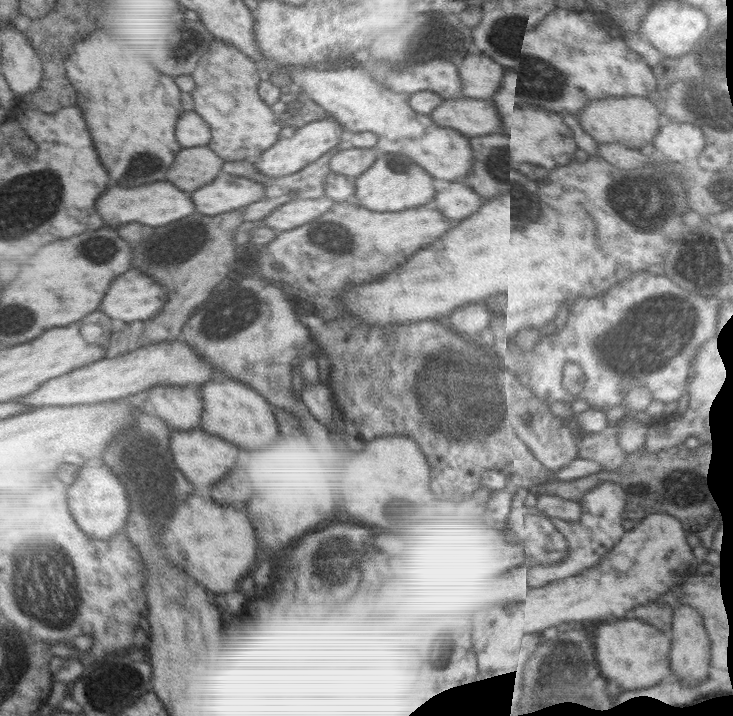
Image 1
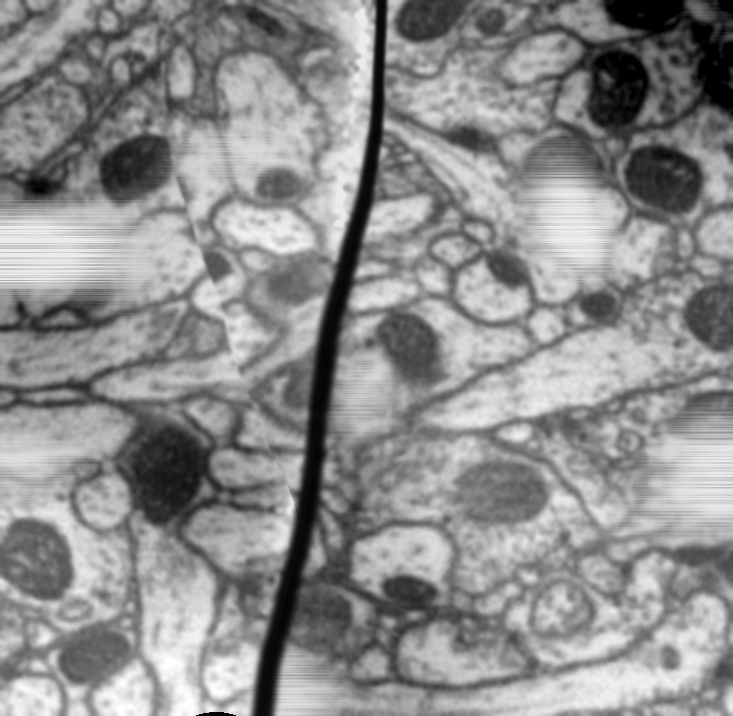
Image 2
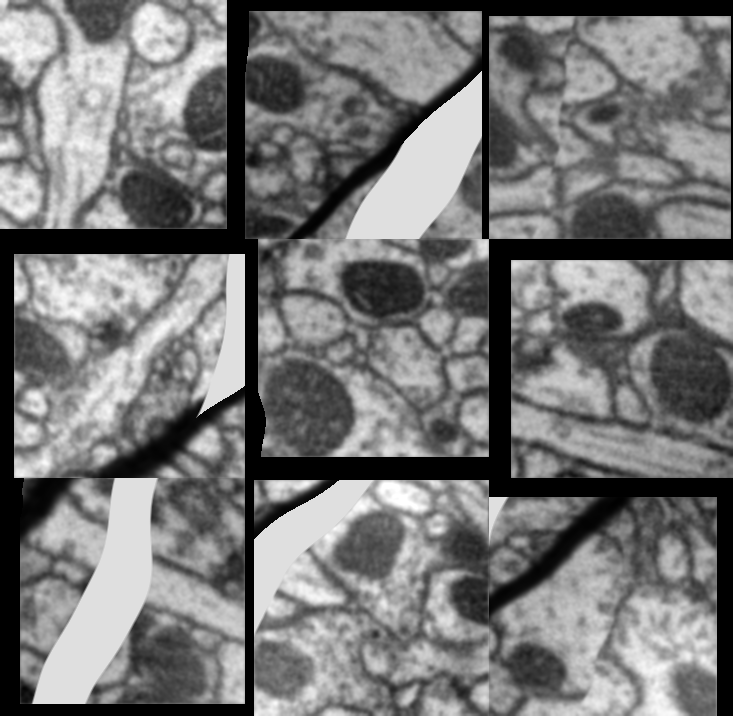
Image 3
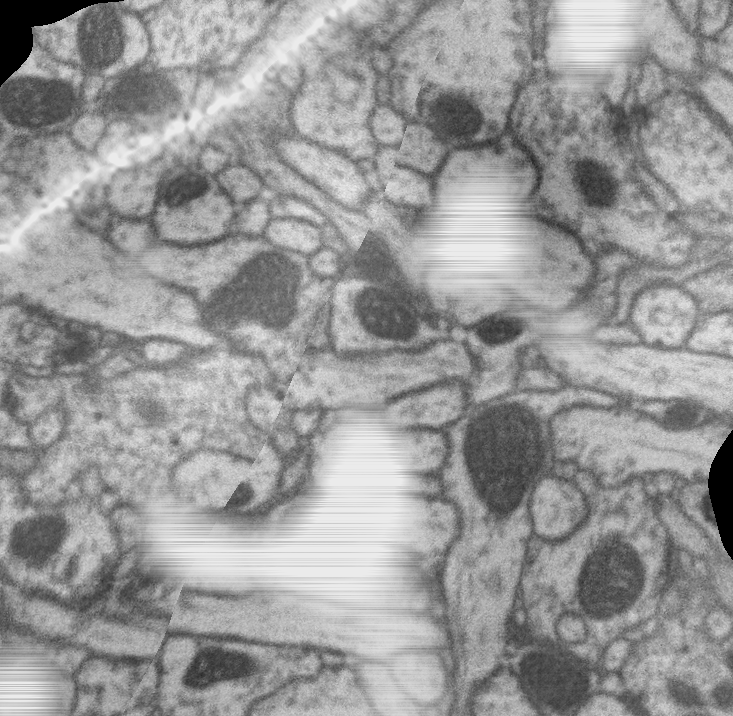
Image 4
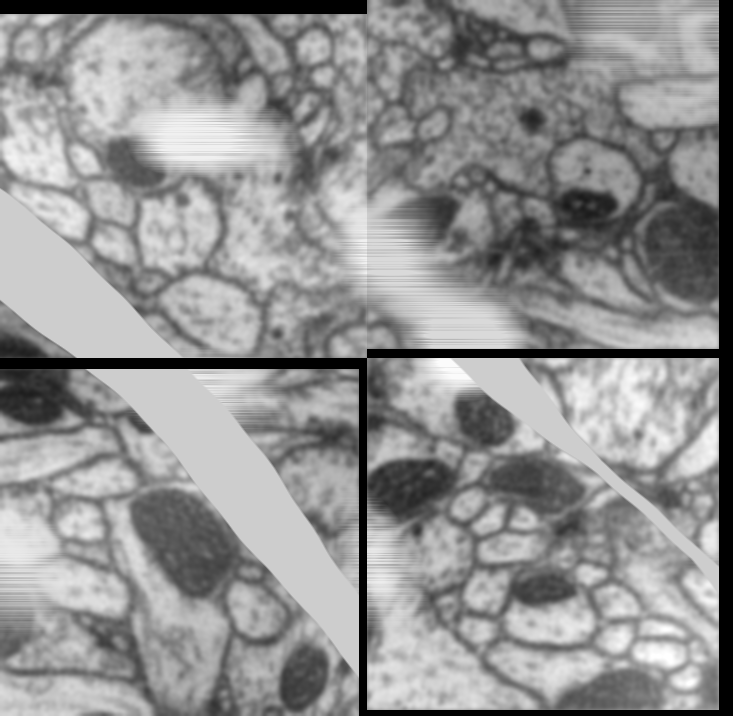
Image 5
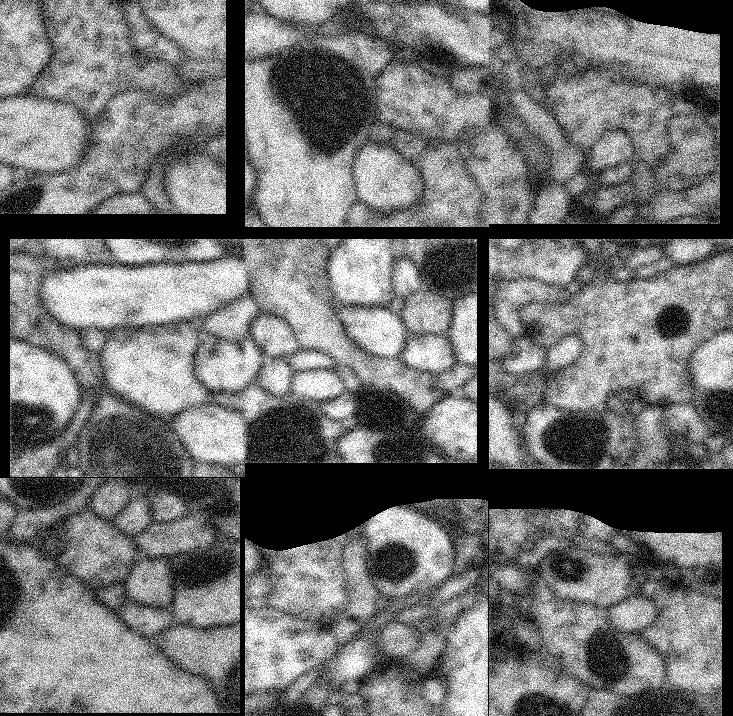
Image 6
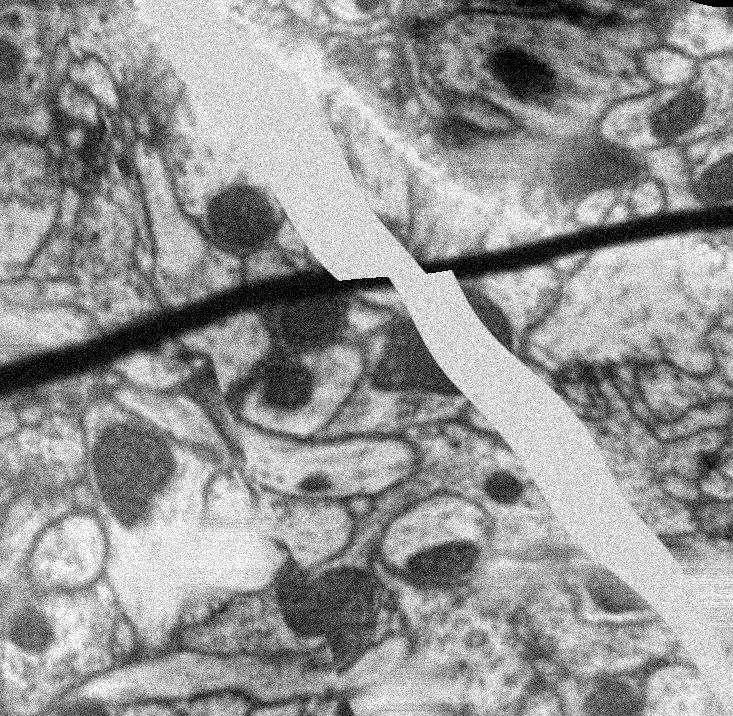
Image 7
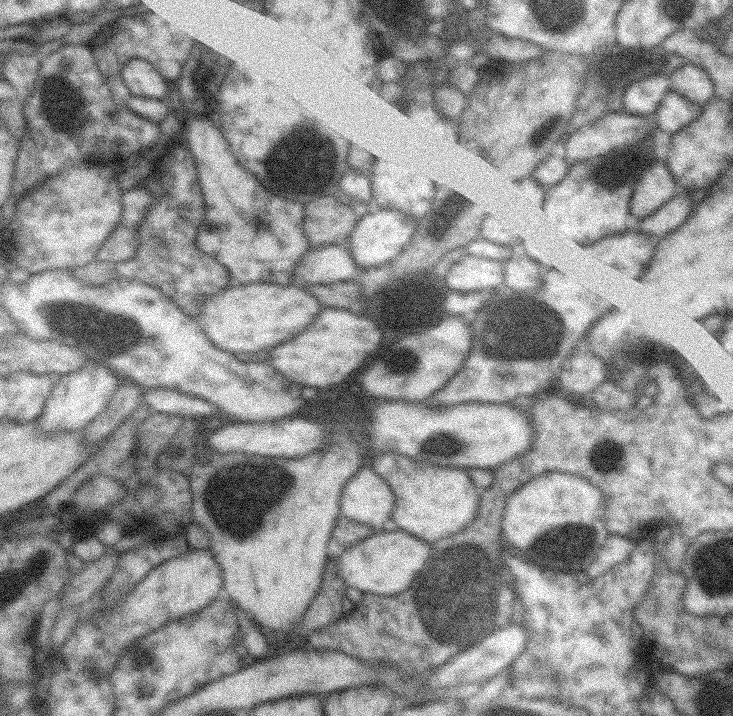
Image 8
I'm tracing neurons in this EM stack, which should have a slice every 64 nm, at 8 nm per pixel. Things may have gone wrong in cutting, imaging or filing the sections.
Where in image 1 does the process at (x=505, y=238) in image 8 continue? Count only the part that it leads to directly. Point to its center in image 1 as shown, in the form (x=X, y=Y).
(x=350, y=162)

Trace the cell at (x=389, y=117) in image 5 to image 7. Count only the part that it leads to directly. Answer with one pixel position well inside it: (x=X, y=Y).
(x=717, y=489)

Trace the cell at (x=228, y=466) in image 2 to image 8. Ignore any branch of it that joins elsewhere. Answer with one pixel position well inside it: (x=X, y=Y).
(x=368, y=499)

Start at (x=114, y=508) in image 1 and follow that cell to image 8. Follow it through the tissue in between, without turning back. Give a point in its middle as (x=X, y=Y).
(x=75, y=695)

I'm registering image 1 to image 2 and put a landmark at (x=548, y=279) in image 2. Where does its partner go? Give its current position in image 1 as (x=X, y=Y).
(x=443, y=155)

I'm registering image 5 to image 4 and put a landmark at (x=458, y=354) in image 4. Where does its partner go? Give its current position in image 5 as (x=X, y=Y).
(x=112, y=437)

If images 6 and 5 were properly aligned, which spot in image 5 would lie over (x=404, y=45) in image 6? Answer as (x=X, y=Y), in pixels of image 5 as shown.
(x=302, y=430)

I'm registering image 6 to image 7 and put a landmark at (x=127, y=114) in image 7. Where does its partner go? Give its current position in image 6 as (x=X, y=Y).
(x=575, y=171)

